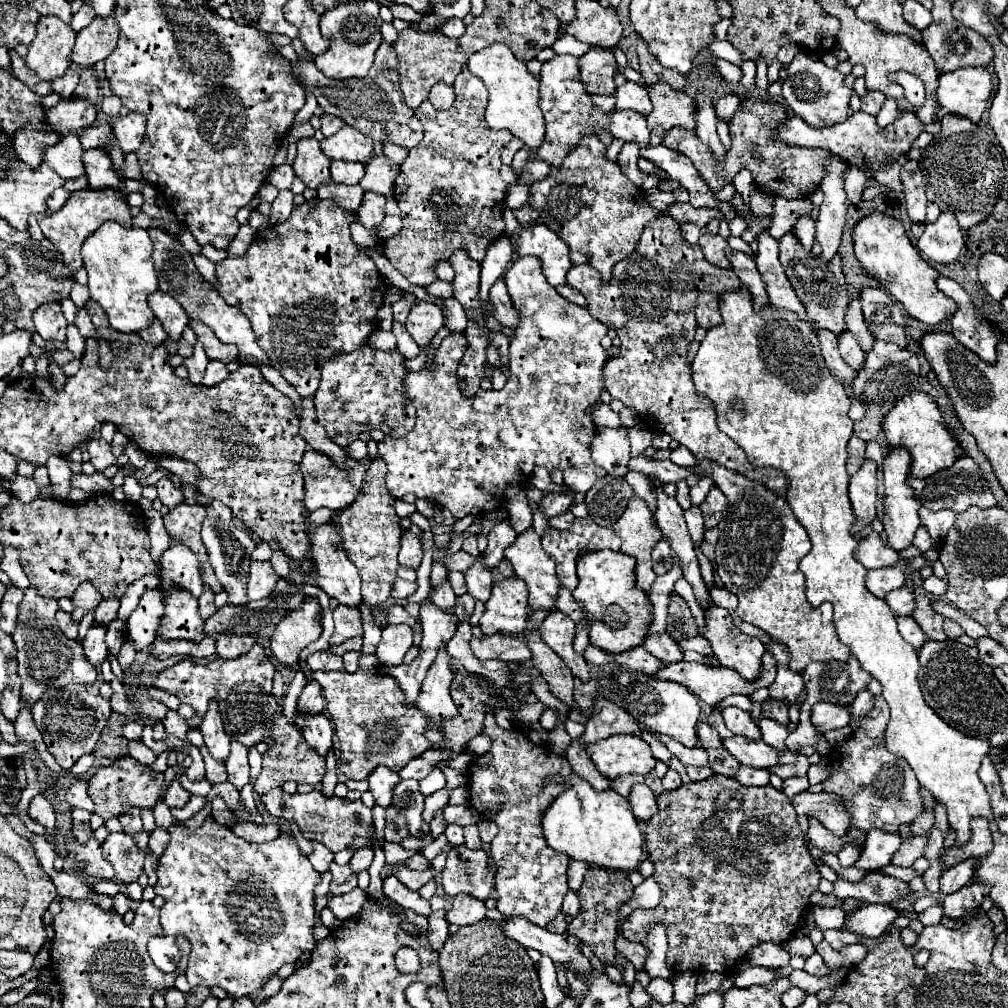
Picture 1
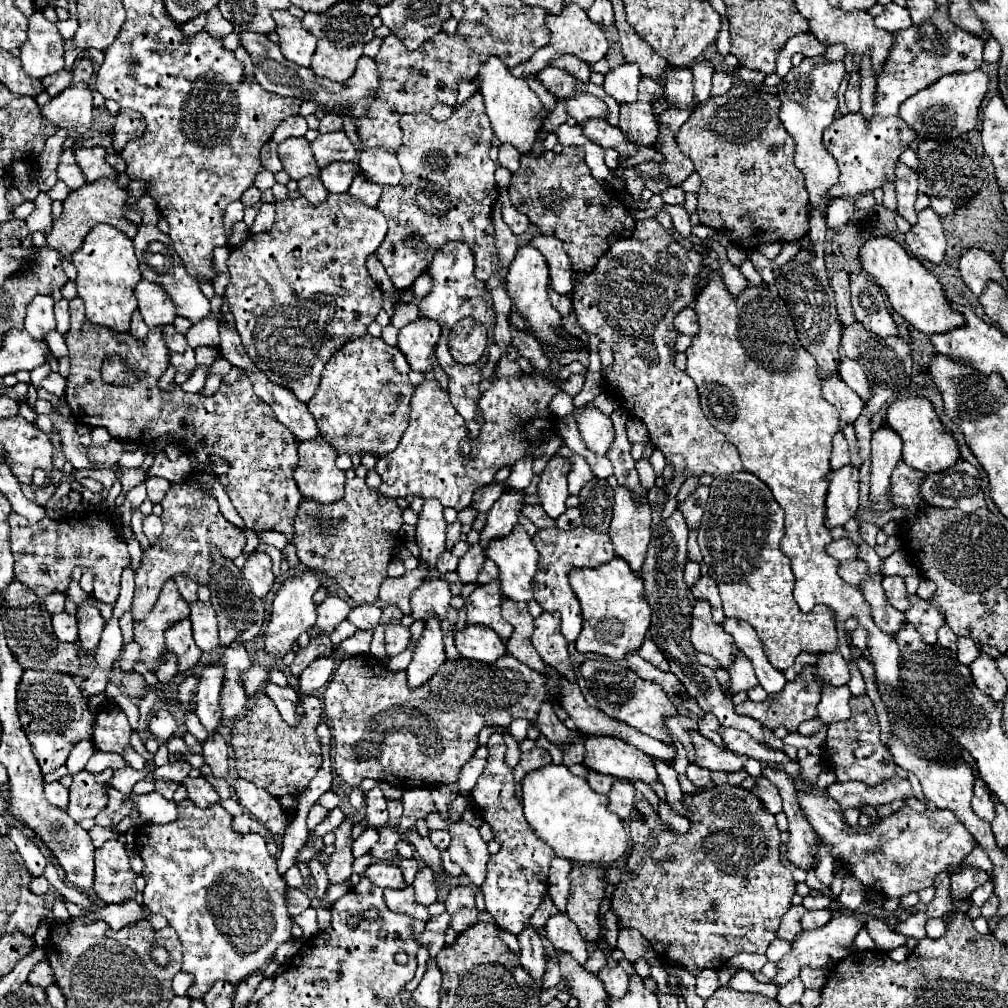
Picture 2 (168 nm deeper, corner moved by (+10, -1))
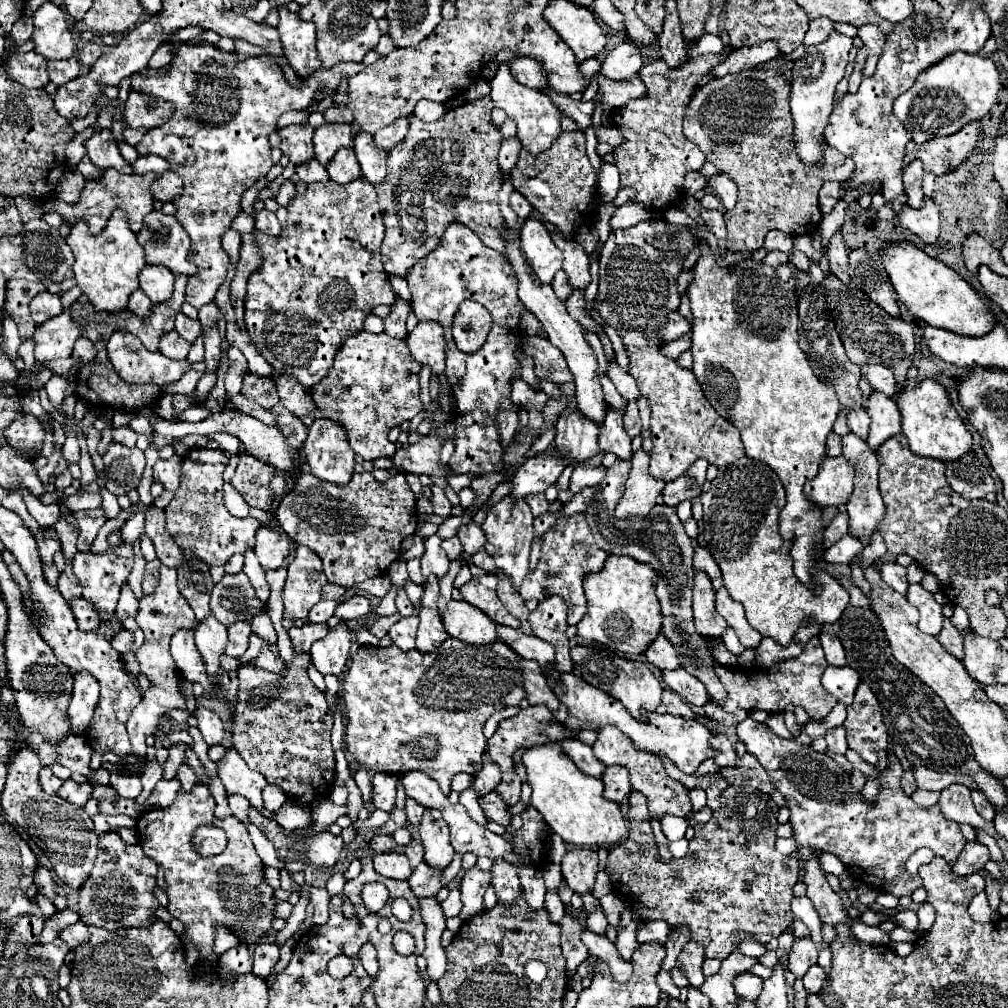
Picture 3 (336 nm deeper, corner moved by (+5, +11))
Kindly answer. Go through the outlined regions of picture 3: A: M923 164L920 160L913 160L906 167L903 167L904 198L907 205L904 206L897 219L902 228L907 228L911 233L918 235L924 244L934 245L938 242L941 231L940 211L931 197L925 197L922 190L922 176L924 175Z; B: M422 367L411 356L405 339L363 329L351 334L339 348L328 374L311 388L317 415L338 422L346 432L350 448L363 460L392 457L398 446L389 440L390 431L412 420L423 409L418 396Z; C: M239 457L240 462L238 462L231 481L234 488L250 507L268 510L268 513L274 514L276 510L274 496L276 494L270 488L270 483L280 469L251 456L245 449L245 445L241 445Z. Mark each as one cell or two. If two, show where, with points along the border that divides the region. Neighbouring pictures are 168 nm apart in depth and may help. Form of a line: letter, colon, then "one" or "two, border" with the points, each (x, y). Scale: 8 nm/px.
A: two, border (925, 197), (924, 202), (918, 208), (907, 205)
B: one
C: one

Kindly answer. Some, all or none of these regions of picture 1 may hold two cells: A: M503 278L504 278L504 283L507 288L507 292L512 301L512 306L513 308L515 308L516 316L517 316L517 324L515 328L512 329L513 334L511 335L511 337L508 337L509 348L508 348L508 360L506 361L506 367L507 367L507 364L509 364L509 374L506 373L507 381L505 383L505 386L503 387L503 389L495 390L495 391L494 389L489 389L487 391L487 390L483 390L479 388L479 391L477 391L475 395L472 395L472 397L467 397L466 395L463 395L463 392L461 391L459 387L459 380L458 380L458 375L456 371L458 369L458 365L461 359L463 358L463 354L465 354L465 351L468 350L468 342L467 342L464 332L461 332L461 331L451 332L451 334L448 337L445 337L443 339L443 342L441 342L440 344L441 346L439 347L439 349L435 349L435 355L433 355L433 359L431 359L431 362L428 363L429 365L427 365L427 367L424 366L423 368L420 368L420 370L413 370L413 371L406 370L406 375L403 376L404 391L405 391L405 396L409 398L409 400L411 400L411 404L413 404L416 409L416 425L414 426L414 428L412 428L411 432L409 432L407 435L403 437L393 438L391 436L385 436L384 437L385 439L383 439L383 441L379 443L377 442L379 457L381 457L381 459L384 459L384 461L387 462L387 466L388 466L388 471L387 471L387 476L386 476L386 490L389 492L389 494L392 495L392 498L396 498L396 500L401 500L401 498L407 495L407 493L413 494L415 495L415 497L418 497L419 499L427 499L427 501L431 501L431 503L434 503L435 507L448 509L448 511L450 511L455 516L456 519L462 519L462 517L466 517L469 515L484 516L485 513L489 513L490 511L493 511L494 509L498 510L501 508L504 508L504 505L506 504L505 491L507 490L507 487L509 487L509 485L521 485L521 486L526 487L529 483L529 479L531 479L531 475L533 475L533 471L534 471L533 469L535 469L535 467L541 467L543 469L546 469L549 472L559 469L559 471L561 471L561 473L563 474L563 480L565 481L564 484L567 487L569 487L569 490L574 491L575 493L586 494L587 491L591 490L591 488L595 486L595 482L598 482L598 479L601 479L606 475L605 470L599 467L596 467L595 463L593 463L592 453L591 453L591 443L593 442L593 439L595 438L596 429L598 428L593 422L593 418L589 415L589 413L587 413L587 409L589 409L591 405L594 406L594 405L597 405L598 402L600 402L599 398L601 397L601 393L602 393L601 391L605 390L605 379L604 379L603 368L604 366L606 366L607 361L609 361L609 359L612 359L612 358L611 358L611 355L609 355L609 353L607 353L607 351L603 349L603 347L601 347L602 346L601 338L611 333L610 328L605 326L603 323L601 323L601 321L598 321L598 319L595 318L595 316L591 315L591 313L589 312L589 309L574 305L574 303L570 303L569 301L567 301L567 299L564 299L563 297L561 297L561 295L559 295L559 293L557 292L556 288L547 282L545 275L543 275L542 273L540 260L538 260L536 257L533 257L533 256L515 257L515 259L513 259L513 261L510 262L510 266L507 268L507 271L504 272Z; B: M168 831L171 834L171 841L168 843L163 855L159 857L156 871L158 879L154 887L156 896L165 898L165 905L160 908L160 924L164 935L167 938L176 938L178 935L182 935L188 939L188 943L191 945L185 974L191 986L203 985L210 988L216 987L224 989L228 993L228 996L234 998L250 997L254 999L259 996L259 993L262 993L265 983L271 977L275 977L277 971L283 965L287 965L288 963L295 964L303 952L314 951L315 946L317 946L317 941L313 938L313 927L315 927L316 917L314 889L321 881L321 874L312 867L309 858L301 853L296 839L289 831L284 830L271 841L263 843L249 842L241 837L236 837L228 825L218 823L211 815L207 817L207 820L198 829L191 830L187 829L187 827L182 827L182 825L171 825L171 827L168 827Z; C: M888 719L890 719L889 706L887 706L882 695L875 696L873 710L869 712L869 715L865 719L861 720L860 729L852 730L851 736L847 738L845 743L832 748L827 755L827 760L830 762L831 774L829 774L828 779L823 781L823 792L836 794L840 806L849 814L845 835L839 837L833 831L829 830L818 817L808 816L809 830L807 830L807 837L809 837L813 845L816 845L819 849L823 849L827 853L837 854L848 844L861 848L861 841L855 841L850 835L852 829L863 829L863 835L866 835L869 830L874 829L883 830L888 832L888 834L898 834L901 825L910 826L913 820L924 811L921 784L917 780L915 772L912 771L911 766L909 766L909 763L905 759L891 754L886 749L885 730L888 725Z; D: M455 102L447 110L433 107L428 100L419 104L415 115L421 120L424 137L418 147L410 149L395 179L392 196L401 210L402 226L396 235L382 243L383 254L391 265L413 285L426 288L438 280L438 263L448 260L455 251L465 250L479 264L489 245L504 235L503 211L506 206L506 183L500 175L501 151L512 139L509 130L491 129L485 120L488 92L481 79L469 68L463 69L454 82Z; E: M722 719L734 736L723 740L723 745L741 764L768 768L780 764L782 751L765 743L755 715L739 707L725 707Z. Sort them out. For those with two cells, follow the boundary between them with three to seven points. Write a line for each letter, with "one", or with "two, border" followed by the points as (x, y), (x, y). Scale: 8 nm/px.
A: one
B: one
C: one
D: one
E: two, border (734, 735), (744, 734), (751, 738), (761, 738)

